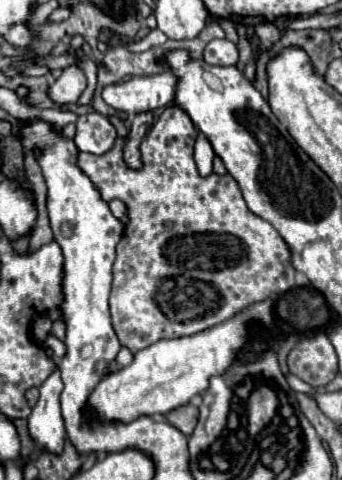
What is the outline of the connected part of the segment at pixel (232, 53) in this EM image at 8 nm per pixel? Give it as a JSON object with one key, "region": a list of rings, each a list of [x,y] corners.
{"region":[[[211,40],[205,48],[203,60],[215,66],[235,66],[239,60],[239,52],[231,40]]]}

